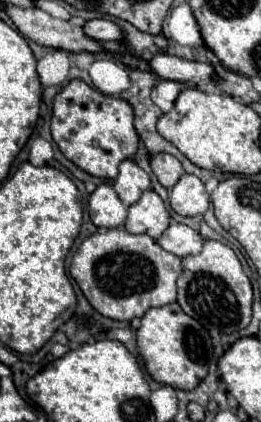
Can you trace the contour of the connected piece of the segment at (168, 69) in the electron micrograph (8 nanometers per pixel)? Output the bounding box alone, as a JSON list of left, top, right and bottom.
[148,54,214,82]

